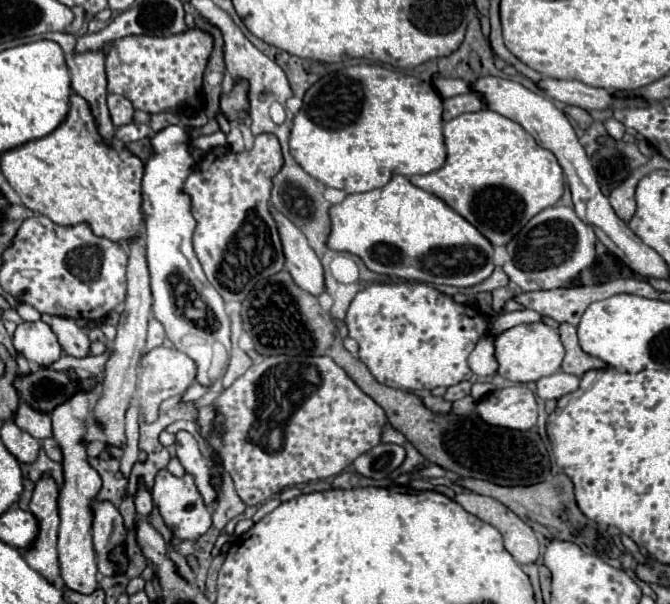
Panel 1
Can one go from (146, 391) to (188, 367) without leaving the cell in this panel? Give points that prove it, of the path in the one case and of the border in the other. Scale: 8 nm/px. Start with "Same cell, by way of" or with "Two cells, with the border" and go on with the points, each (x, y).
Same cell, by way of (155, 383)

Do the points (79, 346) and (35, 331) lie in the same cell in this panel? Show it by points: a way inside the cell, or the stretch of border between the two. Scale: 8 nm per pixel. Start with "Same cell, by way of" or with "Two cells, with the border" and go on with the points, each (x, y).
Two cells, with the border (41, 319), (49, 324), (57, 335), (59, 344), (61, 344), (61, 348), (64, 350), (64, 355)

